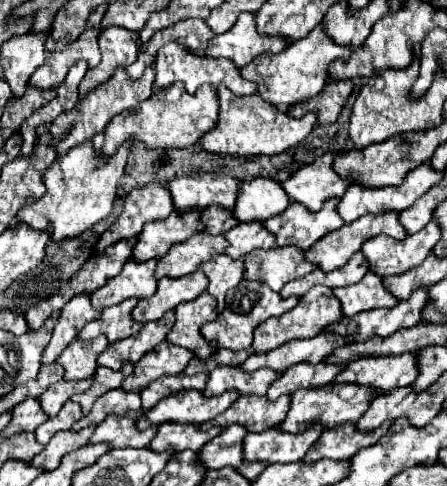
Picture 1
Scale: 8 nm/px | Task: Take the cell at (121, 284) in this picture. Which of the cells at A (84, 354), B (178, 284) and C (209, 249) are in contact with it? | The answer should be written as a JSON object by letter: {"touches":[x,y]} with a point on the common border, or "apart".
{"A":"apart","B":{"touches":[153,293]},"C":{"touches":[155,270]}}

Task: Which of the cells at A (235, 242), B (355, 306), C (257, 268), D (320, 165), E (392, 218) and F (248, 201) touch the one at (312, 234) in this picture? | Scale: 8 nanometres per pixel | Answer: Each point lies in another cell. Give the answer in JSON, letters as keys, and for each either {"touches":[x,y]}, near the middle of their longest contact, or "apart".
{"A":{"touches":[271,233]},"B":"apart","C":{"touches":[292,245]},"D":{"touches":[312,210]},"E":{"touches":[324,235]},"F":{"touches":[279,213]}}

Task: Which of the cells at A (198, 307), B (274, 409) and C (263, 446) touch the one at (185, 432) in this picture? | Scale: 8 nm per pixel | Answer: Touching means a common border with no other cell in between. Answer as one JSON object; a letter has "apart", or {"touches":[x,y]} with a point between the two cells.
{"A":"apart","B":{"touches":[211,427]},"C":"apart"}

